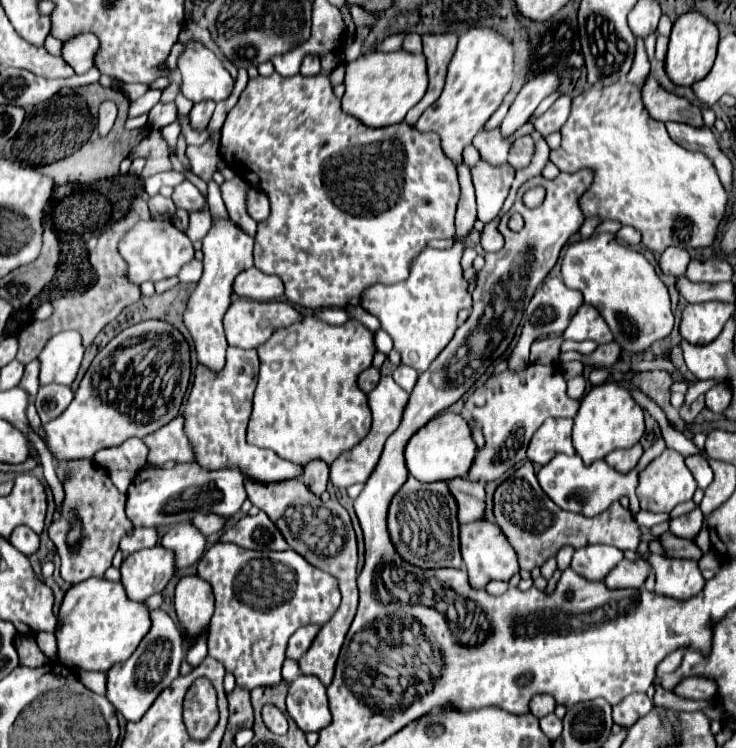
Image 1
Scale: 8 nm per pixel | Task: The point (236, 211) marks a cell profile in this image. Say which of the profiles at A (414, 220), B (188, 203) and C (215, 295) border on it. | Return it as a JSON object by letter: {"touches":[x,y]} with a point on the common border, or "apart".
{"A":{"touches":[243,179]},"B":"apart","C":{"touches":[240,227]}}

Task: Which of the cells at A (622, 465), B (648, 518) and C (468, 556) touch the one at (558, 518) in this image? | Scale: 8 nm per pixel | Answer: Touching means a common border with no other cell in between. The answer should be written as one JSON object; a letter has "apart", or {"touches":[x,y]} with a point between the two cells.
{"A":"apart","B":{"touches":[637,523]},"C":{"touches":[510,544]}}

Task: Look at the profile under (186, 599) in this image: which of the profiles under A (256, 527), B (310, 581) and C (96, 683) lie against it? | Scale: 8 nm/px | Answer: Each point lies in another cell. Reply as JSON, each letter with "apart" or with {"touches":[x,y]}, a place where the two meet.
{"A":"apart","B":{"touches":[213,595]},"C":"apart"}

